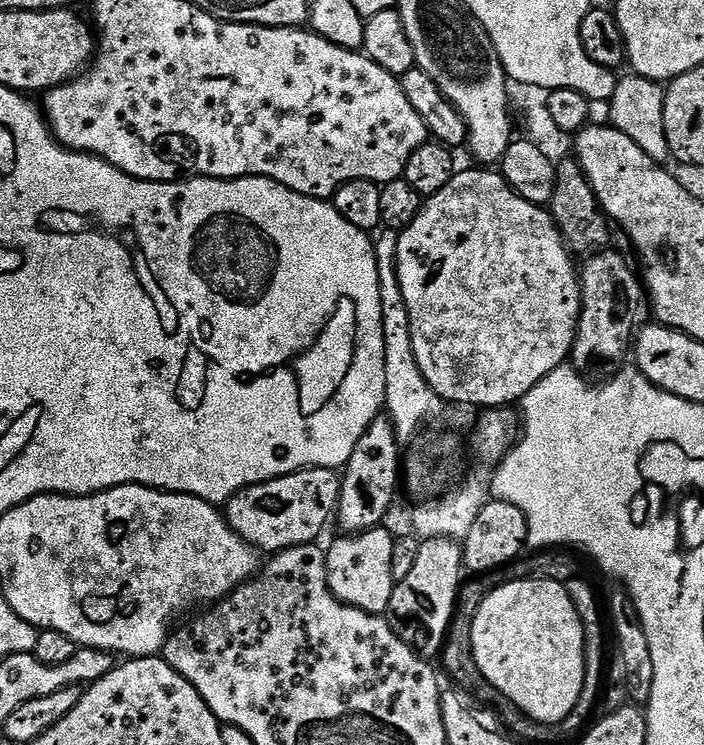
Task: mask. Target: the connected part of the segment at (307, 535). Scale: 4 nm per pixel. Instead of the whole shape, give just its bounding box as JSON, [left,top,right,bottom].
[226,468,342,554]

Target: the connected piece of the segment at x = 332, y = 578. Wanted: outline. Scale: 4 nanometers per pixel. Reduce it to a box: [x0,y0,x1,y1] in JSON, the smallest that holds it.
[326,527,394,614]

